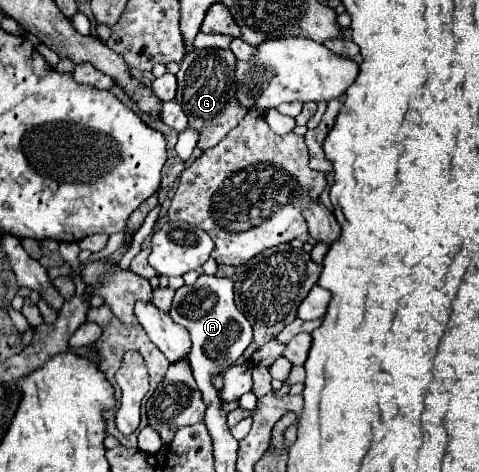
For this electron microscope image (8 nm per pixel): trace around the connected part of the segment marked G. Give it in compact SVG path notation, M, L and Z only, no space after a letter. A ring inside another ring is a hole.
M229 48L193 50L181 62L181 70L177 72L179 86L175 100L189 116L189 128L199 132L199 150L209 150L219 144L247 112L241 104L237 104L237 98L233 98L233 66L237 66L237 56Z

